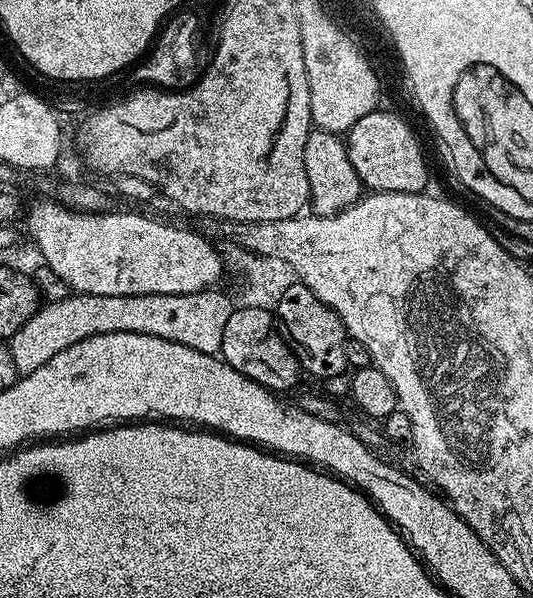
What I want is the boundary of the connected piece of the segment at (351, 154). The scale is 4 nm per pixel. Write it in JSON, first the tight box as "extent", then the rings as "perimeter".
{"extent":[345,110,426,192],"perimeter":[[[375,110],[364,114],[345,133],[348,158],[370,192],[426,192],[426,160],[414,132],[394,112]]]}

